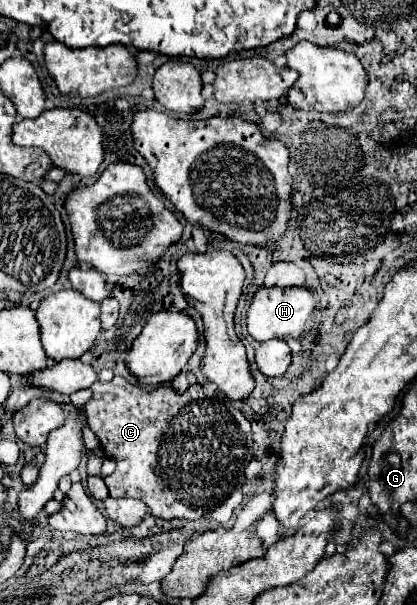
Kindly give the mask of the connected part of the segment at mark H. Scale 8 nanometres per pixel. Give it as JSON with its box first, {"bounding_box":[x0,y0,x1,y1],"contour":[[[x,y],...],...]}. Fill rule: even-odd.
{"bounding_box":[247,287,315,341],"contour":[[[259,287],[247,309],[247,331],[255,341],[267,341],[273,337],[297,339],[307,325],[315,309],[315,299],[305,287]]]}

